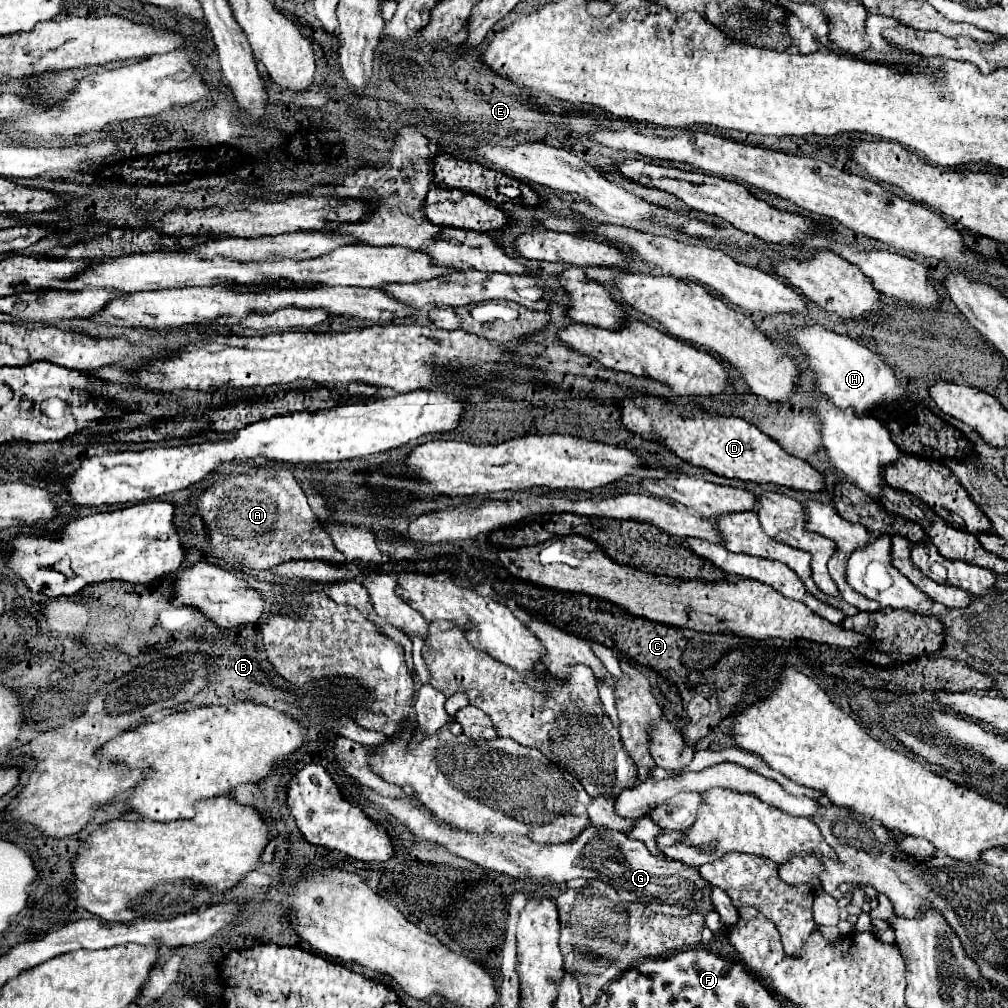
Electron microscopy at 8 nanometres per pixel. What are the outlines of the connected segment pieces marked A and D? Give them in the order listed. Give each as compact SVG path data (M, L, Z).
M250 469L244 473L230 473L228 477L222 477L222 481L206 487L198 495L196 505L206 525L212 549L248 569L264 571L290 559L318 559L336 565L346 563L344 555L332 547L330 535L316 525L306 495L290 471Z
M634 395L634 399L624 401L620 407L620 417L628 431L642 435L644 439L664 441L666 447L674 451L680 459L696 467L710 469L716 475L760 485L762 483L782 485L806 493L824 491L824 475L820 471L816 471L808 461L788 455L774 439L770 439L756 425L750 425L744 419L716 417L712 413L702 411L700 407L692 407L692 417L682 419L676 413L676 405L660 397L644 397L644 395Z

